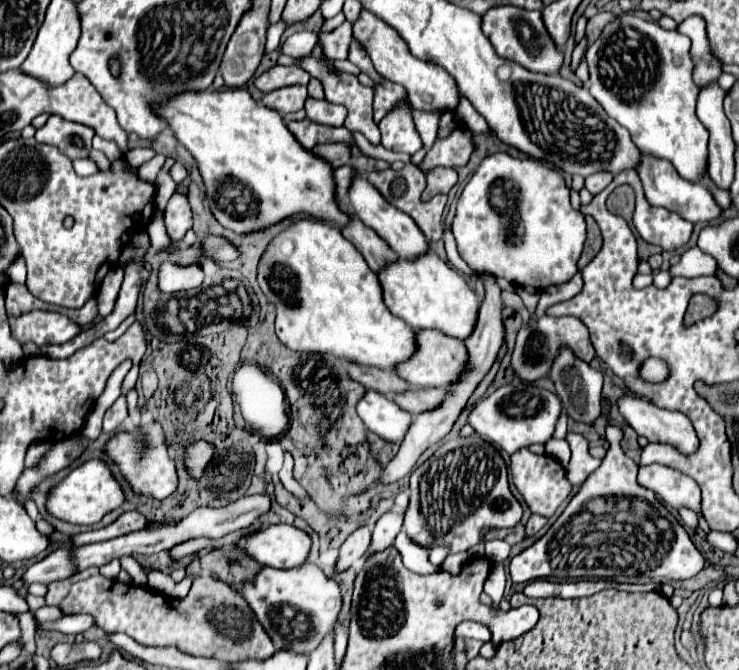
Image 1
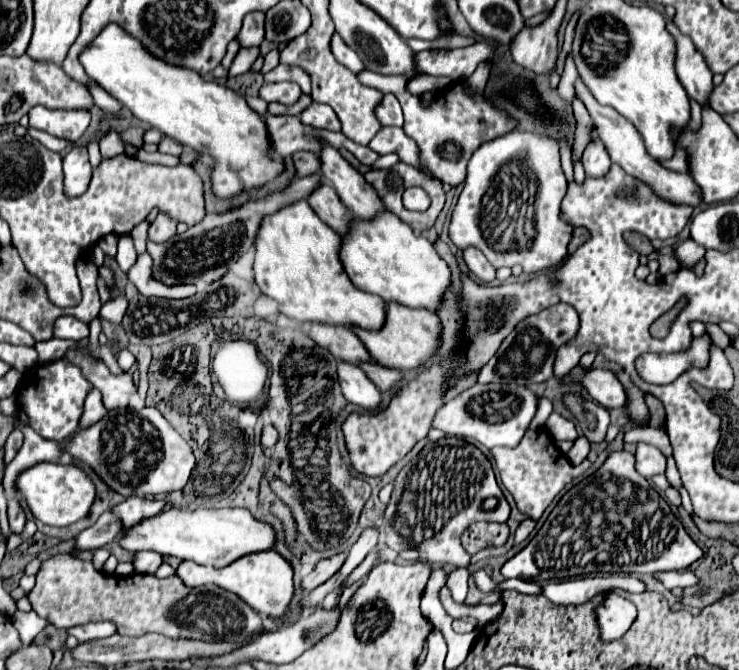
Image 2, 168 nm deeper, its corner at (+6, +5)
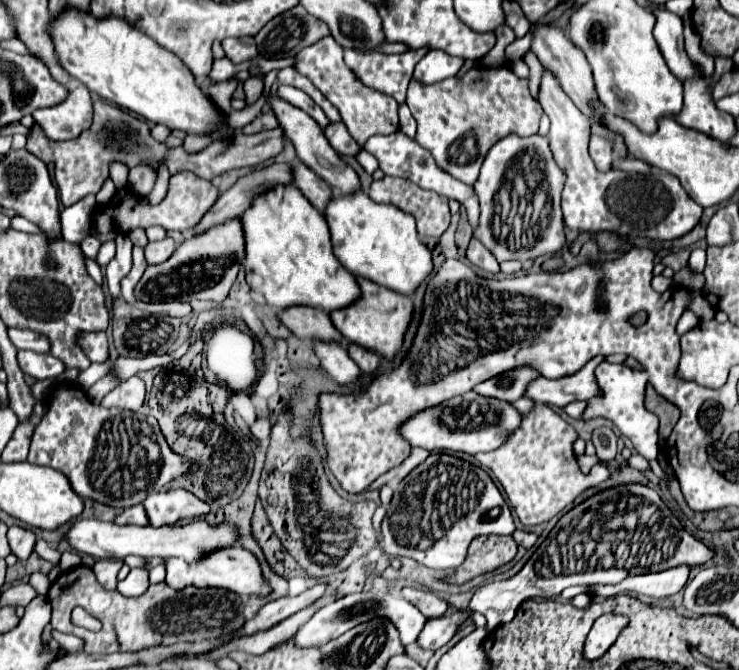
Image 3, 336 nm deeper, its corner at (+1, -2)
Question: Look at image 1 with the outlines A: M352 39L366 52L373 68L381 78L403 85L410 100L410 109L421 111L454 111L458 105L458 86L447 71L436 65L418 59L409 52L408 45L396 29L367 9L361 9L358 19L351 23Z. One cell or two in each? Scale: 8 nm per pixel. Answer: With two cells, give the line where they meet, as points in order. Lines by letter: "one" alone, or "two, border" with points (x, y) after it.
A: one

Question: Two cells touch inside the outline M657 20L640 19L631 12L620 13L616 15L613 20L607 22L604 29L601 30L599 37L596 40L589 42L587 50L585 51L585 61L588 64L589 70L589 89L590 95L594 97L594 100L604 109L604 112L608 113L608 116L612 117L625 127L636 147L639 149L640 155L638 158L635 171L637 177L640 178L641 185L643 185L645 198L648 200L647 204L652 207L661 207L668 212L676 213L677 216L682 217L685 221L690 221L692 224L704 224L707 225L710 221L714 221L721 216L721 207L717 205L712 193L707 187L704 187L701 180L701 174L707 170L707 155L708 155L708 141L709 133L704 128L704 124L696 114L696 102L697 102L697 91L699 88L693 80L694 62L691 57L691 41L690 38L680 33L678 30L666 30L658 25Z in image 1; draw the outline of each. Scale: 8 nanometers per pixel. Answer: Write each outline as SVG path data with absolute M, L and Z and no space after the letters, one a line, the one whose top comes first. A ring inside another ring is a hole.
M631 12L620 13L607 22L596 40L589 42L585 61L589 70L590 95L612 117L625 127L639 152L649 153L672 163L688 181L699 182L707 170L709 133L696 114L697 91L693 80L694 62L690 38L678 30L666 30L657 20L640 19Z
M640 152L637 165L635 167L637 177L640 178L643 185L647 204L652 207L661 207L668 212L676 213L685 221L692 224L707 225L710 221L714 221L721 216L721 207L717 205L712 193L702 183L688 181L683 179L681 175L673 168L672 163L667 160L660 159L649 153Z

